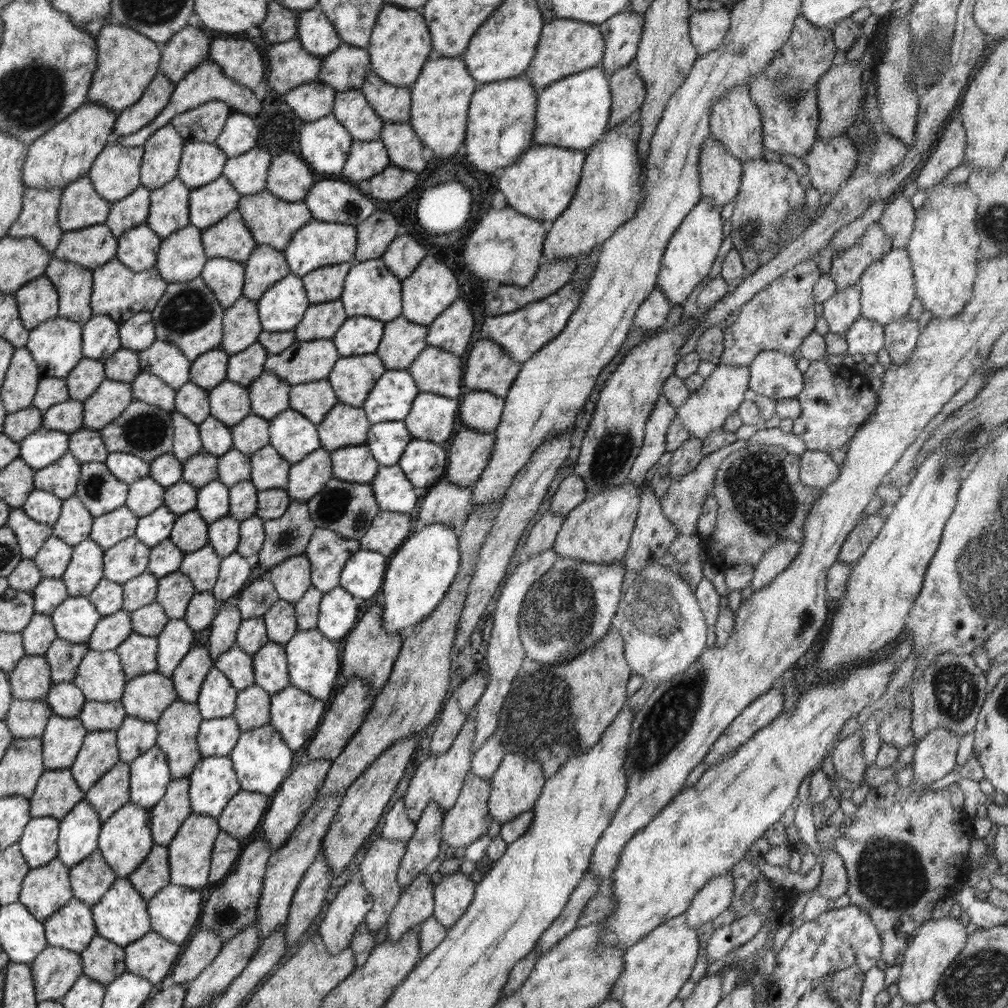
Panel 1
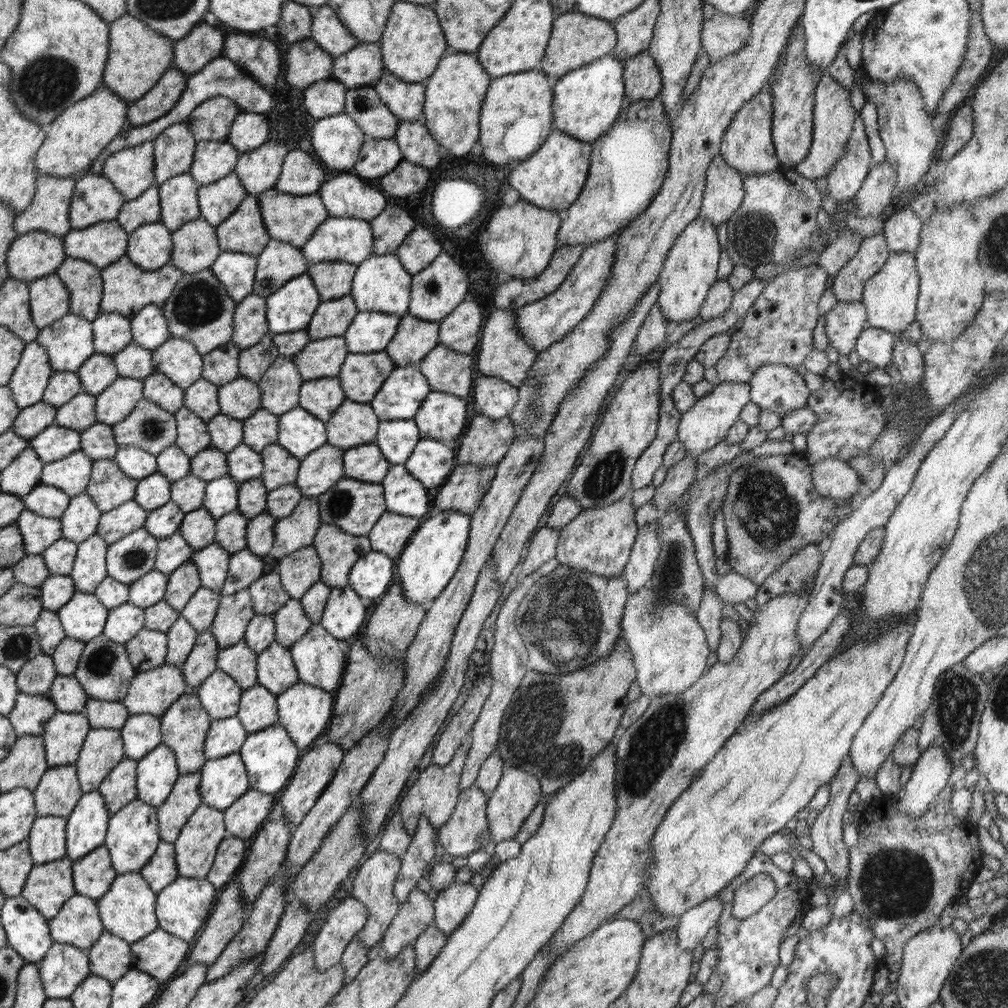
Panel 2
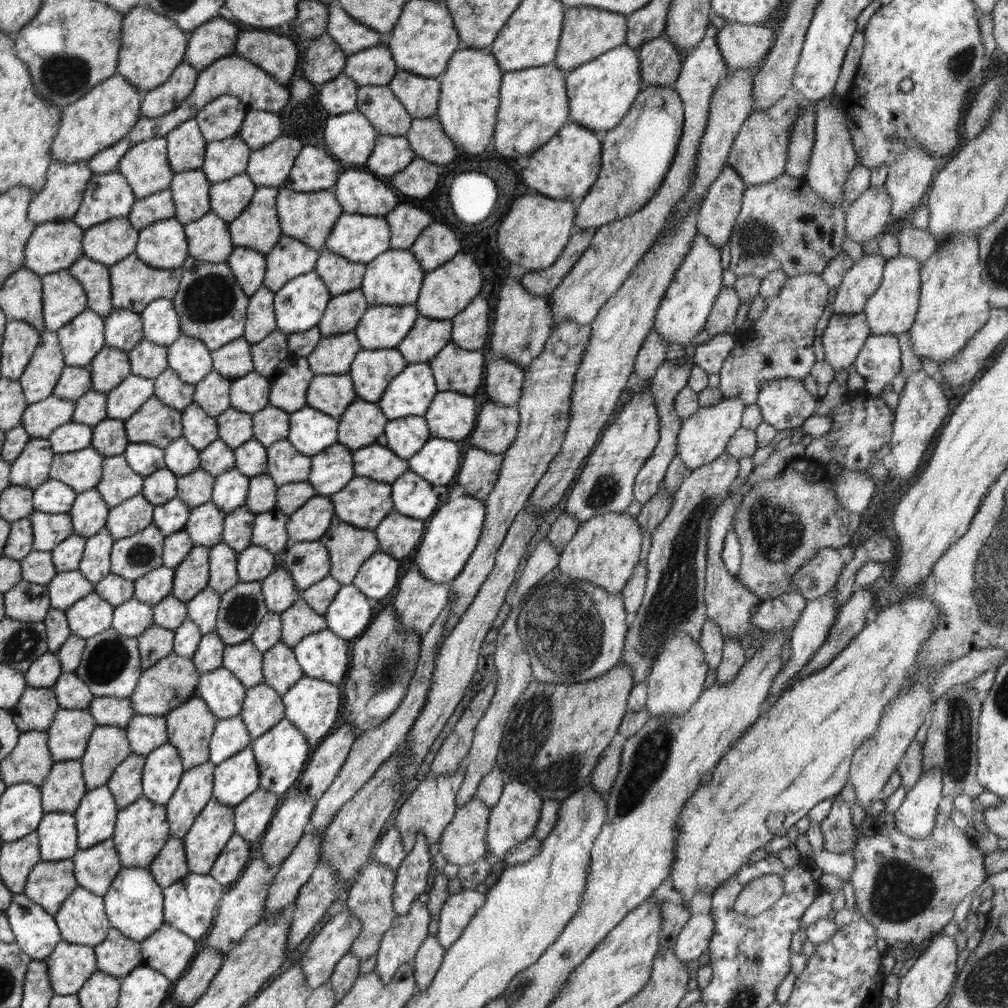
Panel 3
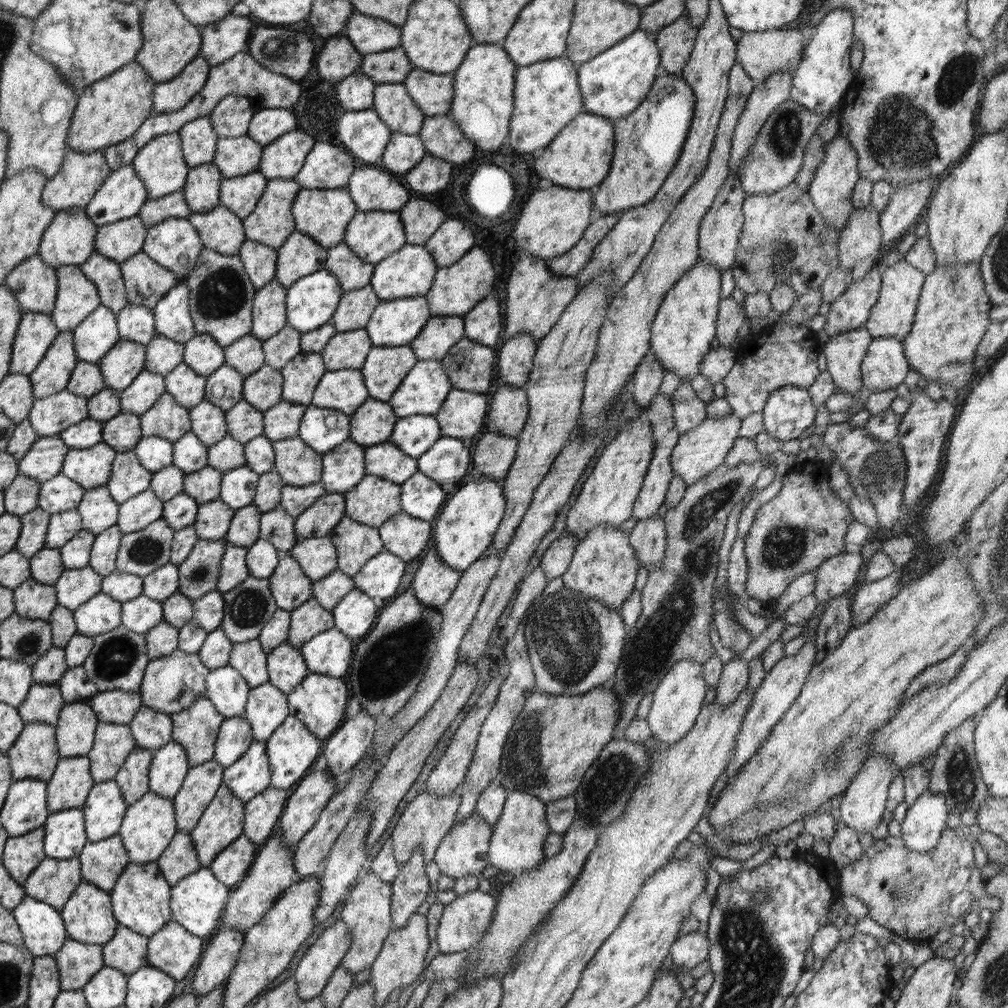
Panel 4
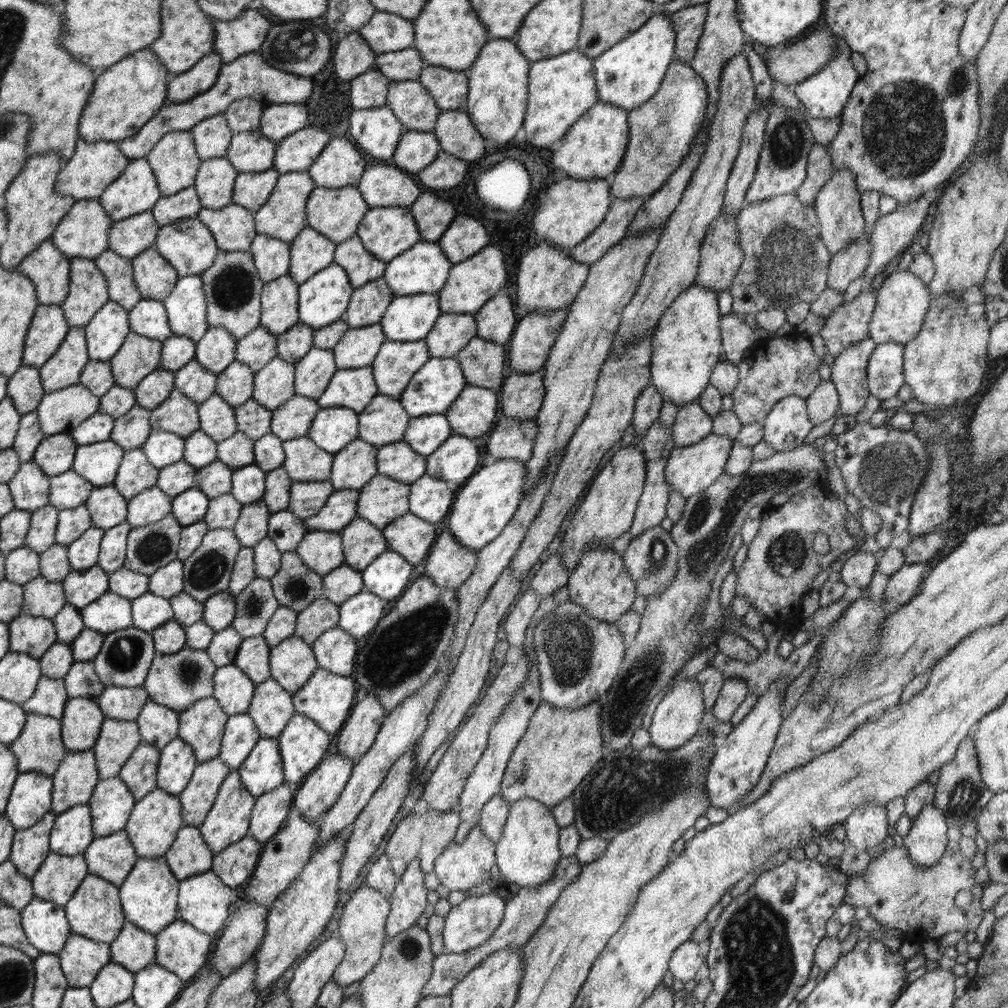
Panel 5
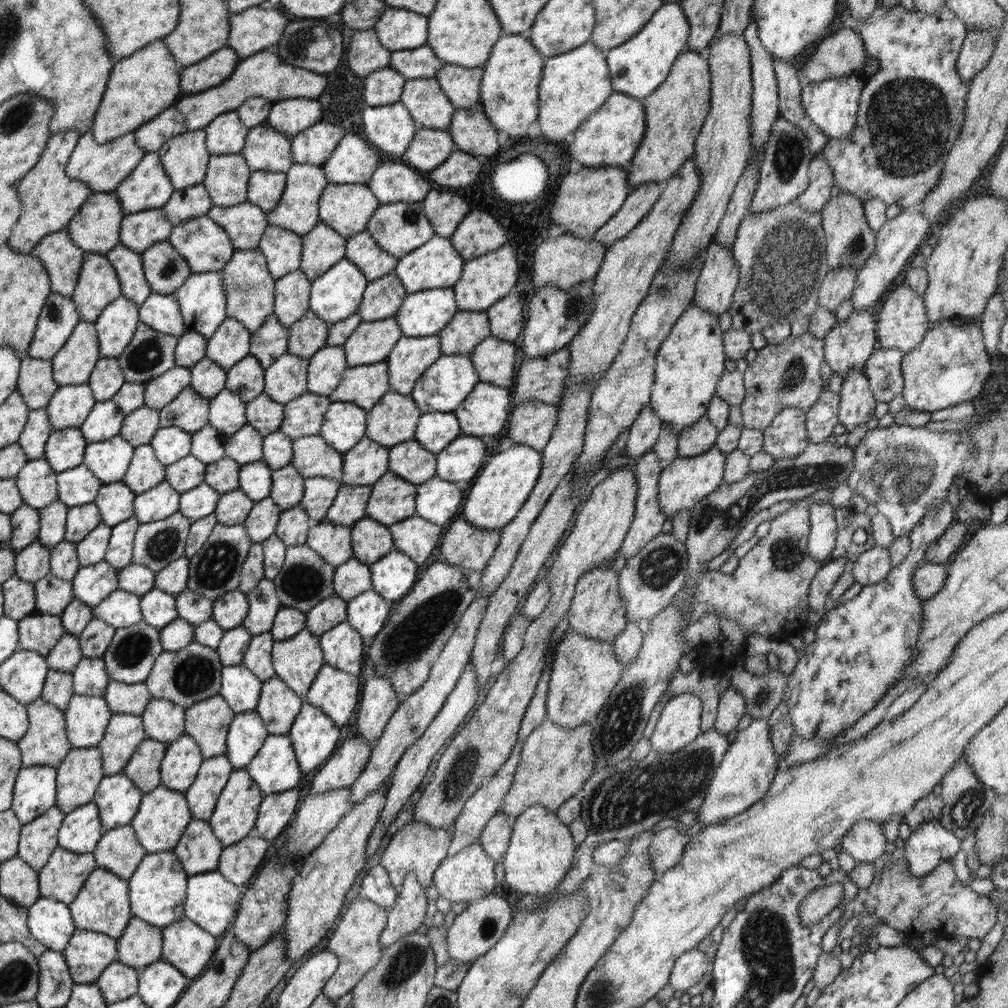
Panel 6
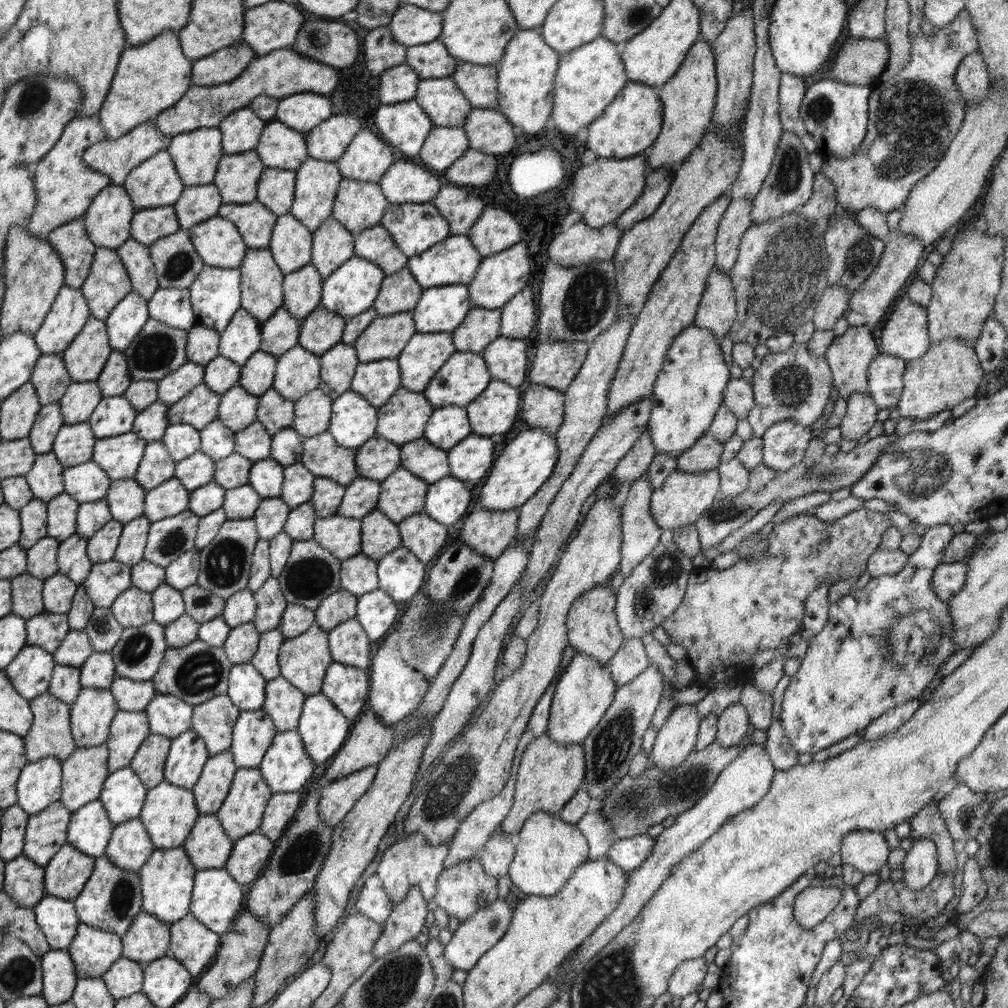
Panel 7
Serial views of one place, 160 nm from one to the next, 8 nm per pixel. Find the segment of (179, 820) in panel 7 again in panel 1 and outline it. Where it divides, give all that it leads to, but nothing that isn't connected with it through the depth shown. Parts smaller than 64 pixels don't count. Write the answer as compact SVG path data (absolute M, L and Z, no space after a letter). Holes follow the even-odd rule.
M128 802L101 824L97 849L117 877L127 877L132 874L154 846L150 817L150 810Z

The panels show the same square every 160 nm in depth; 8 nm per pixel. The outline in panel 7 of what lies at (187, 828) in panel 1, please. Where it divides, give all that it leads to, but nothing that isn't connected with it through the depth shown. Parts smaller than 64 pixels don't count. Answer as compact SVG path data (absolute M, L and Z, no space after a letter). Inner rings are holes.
M259 769L236 770L223 805L215 812L232 842L258 832L272 793Z

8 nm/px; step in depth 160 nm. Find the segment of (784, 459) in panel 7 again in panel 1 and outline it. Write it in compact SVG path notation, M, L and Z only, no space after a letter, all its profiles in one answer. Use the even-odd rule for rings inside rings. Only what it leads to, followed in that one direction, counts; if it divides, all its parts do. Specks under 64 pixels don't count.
M775 350L760 351L749 364L749 390L775 401L796 399L804 386L803 373L792 355Z

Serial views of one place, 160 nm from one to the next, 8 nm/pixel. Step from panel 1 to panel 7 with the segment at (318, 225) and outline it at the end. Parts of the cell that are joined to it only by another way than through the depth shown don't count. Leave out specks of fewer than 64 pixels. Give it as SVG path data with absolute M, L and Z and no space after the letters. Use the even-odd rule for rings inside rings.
M390 203L379 224L390 233L396 246L408 257L422 254L429 246L451 235L448 221L431 203Z

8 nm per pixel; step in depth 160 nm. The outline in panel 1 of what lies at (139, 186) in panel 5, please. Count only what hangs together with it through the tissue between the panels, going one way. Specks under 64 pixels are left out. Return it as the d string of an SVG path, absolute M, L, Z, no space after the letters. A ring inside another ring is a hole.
M88 176L69 183L62 190L58 223L62 231L74 231L103 224L110 214L110 203L102 199Z

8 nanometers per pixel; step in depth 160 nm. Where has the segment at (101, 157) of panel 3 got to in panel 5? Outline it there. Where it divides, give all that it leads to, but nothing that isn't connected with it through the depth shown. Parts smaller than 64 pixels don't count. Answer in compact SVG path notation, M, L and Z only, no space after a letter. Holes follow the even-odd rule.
M256 51L240 55L229 63L222 63L216 82L202 94L180 104L166 103L157 113L134 135L117 141L120 151L126 159L134 161L146 157L153 146L170 131L188 131L197 122L205 118L223 114L228 105L238 99L254 99L266 105L304 103L312 94L314 84L312 77L302 77L288 71L270 66L262 55Z

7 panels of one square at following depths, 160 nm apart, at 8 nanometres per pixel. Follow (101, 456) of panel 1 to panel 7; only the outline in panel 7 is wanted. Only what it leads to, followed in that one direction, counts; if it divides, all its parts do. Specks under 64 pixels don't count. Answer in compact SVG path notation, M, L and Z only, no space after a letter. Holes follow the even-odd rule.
M153 402L136 415L131 432L147 442L161 440L170 425L167 419L169 408L170 405L164 402Z

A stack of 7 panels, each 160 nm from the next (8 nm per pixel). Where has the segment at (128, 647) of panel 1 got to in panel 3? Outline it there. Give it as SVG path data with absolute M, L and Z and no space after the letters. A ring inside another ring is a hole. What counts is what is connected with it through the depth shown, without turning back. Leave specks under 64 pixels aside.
M153 625L138 637L142 671L156 665L173 652L174 631Z

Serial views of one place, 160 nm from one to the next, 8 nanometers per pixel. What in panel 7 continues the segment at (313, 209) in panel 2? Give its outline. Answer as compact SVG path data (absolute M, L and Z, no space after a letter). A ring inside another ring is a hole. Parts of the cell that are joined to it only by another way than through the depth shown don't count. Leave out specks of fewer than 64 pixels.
M344 178L340 182L340 186L338 186L336 202L332 207L332 216L330 218L336 219L340 225L344 226L344 229L352 233L352 237L356 238L364 230L373 228L380 223L389 204L378 183Z

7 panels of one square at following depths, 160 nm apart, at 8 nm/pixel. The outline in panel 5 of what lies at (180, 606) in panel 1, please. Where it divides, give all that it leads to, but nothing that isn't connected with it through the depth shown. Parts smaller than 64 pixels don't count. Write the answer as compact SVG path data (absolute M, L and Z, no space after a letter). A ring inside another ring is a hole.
M233 529L209 530L204 535L200 546L183 561L183 591L202 603L213 594L226 591L236 555L241 548L242 544L239 543Z

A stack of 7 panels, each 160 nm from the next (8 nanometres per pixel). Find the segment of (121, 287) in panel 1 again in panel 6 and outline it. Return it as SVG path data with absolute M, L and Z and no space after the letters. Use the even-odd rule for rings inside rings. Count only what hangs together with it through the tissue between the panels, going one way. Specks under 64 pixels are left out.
M167 240L150 246L141 259L152 293L172 295L192 274L187 260Z

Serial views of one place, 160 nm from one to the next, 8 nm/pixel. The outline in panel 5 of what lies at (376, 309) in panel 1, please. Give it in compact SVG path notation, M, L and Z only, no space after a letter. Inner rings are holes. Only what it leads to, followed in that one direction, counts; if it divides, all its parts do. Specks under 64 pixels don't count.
M420 240L387 262L383 279L386 280L386 285L392 289L394 296L437 294L442 290L452 265L438 245L438 241Z

